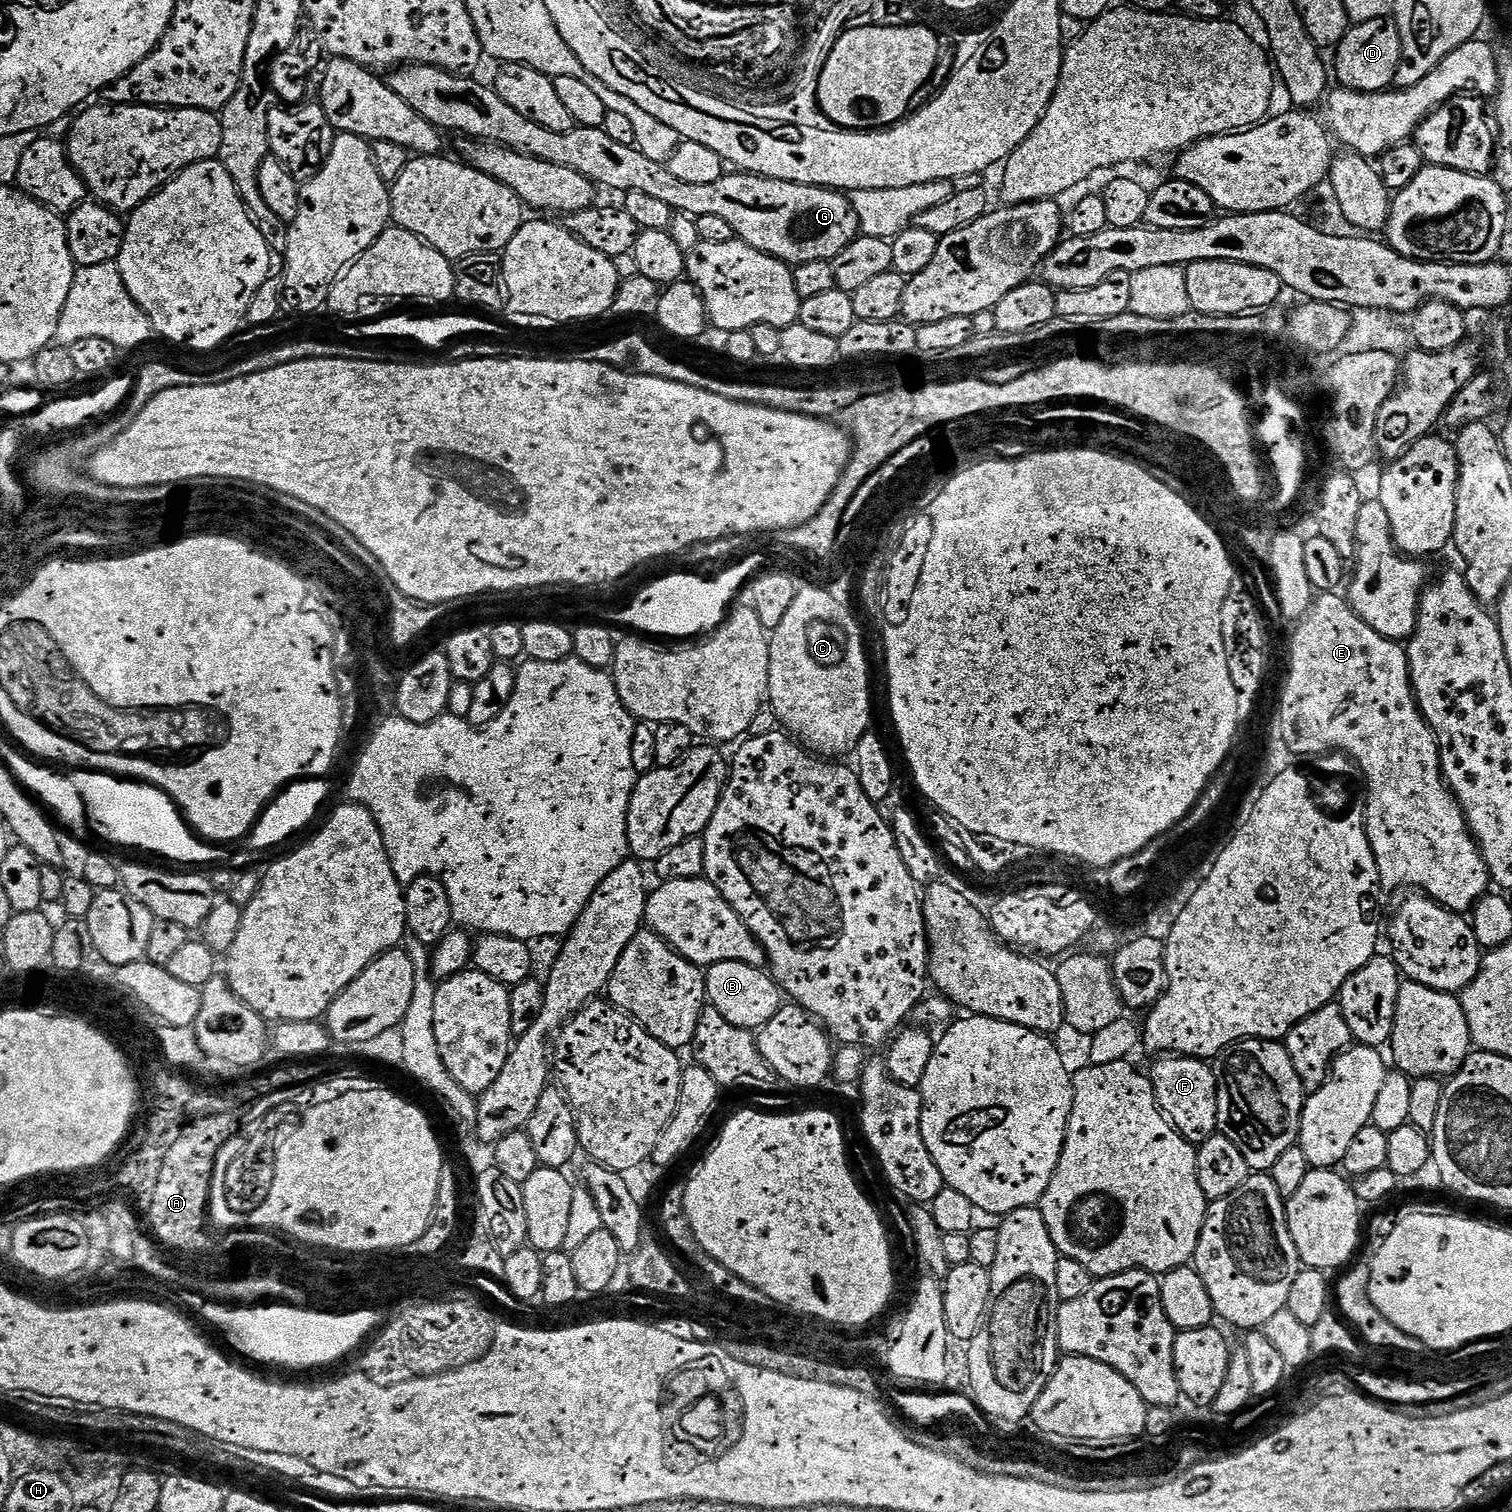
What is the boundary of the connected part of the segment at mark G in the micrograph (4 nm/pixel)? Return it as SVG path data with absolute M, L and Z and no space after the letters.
M429 64L400 66L389 76L392 77L387 77L386 83L390 90L394 90L394 94L410 106L410 110L422 114L426 122L445 133L461 132L459 135L464 138L501 144L518 154L526 154L554 166L566 166L601 189L613 188L617 194L650 194L666 202L666 206L670 206L676 214L693 218L702 215L722 218L745 244L778 258L783 264L795 266L823 260L831 262L861 235L855 210L843 191L751 174L725 174L718 182L710 182L707 186L690 186L690 182L674 178L665 165L646 158L637 147L614 142L603 128L577 126L569 132L555 132L546 130L546 126L538 126L538 122L530 122L530 118L522 118L518 110L502 102L495 87L488 85L487 88L472 80L476 78L443 72L441 68Z

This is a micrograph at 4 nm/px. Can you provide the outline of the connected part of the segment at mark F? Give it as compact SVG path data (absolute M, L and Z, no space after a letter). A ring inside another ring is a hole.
M1168 1054L1153 1066L1150 1071L1150 1079L1154 1086L1156 1101L1160 1104L1165 1116L1175 1128L1194 1146L1206 1142L1206 1138L1217 1135L1218 1132L1218 1083L1217 1073L1208 1060L1198 1060L1194 1056L1182 1056L1179 1054Z

